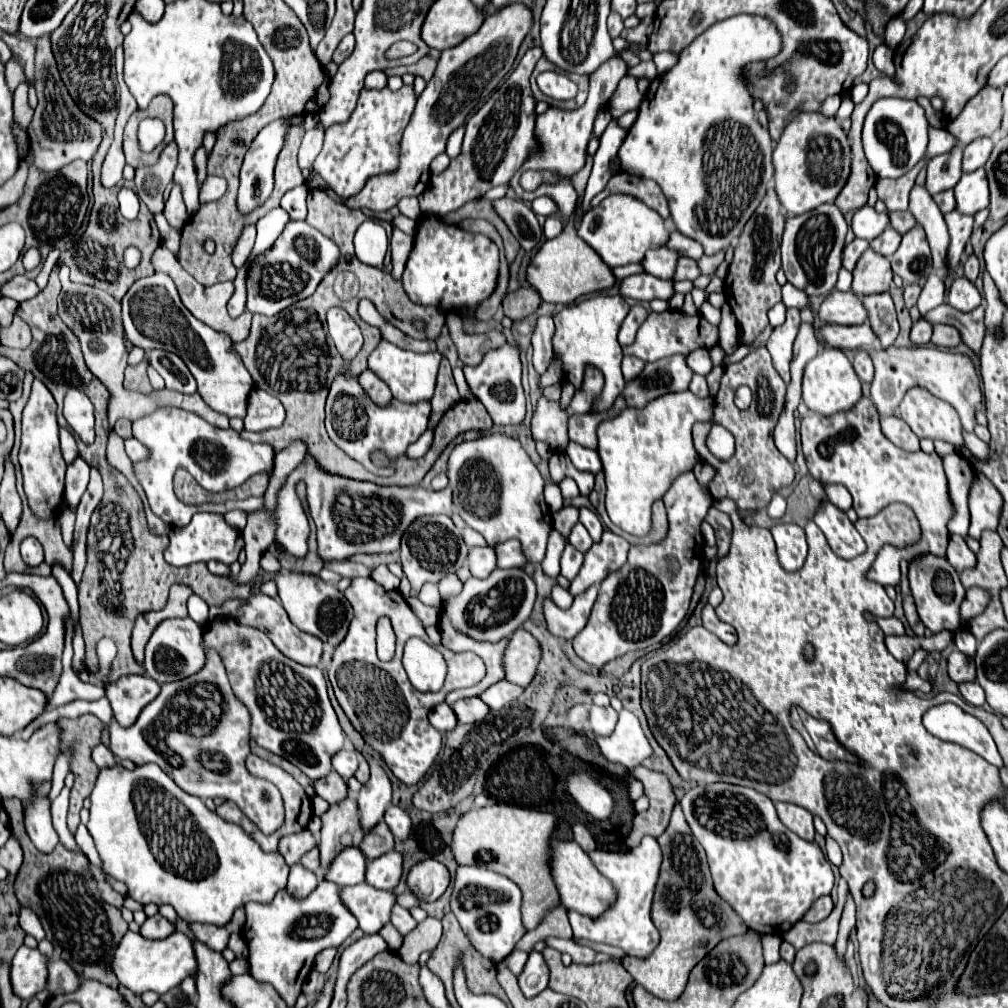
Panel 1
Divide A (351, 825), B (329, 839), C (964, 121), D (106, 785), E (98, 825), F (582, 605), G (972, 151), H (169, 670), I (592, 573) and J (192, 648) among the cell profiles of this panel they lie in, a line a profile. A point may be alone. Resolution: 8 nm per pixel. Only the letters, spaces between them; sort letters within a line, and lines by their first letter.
A B
C
D E
F
G
H J
I

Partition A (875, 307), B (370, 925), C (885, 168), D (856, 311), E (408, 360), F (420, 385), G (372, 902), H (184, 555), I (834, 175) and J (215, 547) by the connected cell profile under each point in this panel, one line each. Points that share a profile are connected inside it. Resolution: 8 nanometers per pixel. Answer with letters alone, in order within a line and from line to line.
A
B G
C
D
E F
H J
I

